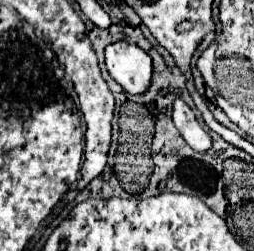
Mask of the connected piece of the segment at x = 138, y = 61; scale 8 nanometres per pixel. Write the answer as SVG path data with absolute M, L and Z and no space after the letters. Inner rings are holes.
M125 40L105 48L105 64L117 84L131 94L141 94L151 82L151 56L137 44Z

